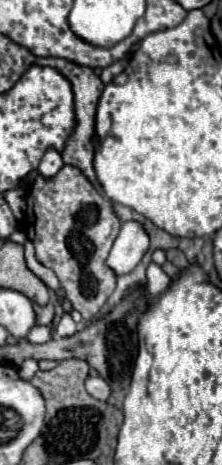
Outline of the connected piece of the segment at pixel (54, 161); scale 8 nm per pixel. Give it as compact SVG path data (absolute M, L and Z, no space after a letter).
M50 147L50 149L46 151L46 155L42 157L38 171L40 171L40 175L44 175L44 177L52 177L52 175L56 175L56 173L60 171L62 165L64 165L64 161L62 161L60 153L58 153L54 147Z

